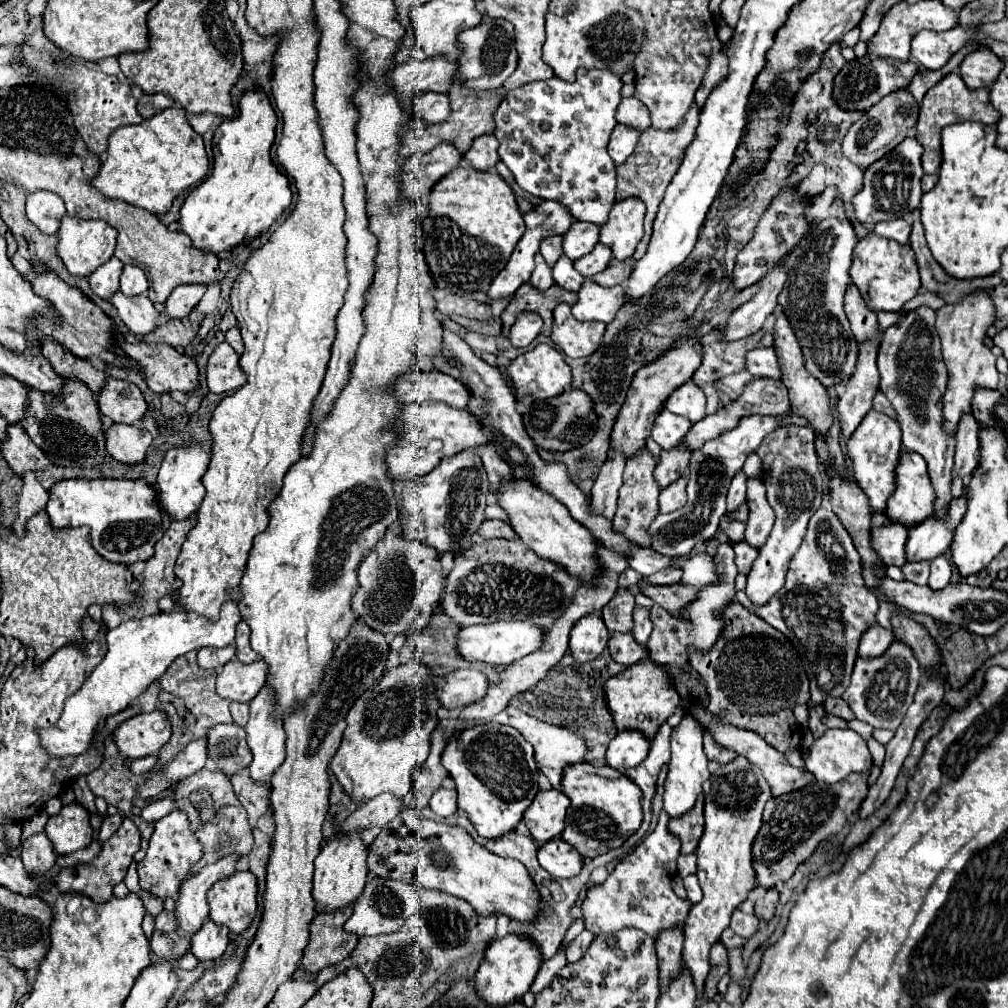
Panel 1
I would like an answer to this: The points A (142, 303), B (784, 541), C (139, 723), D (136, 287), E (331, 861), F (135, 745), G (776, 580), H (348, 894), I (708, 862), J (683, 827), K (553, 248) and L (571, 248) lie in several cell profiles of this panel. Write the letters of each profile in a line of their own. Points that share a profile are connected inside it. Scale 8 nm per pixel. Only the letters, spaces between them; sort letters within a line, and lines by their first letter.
A
B G
C F
D
E H
I
J
K
L

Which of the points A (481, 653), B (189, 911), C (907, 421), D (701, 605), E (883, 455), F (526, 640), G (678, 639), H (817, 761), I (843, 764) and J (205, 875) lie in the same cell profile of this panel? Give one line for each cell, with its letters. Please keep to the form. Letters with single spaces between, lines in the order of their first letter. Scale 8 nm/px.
A F
B J
C
D G
E
H I

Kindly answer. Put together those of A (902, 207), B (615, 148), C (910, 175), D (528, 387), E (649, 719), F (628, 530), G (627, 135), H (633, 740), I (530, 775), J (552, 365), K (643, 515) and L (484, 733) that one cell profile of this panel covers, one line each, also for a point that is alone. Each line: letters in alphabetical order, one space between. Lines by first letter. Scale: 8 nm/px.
A C
B G
D J
E
F K
H
I L

